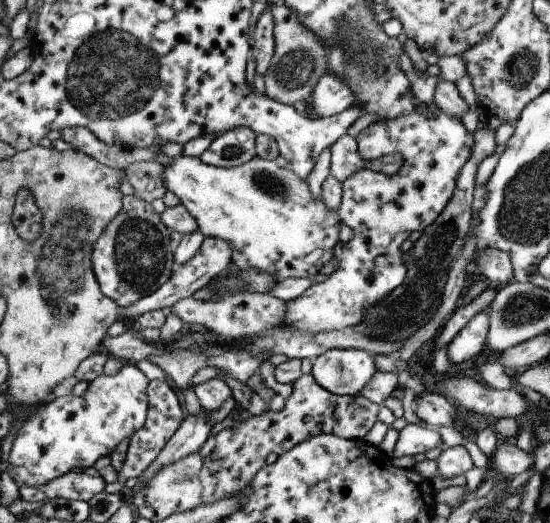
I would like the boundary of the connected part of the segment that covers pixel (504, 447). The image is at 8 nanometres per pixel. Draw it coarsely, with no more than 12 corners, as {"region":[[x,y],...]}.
{"region":[[502,441],[491,459],[503,478],[530,470],[533,454]]}

